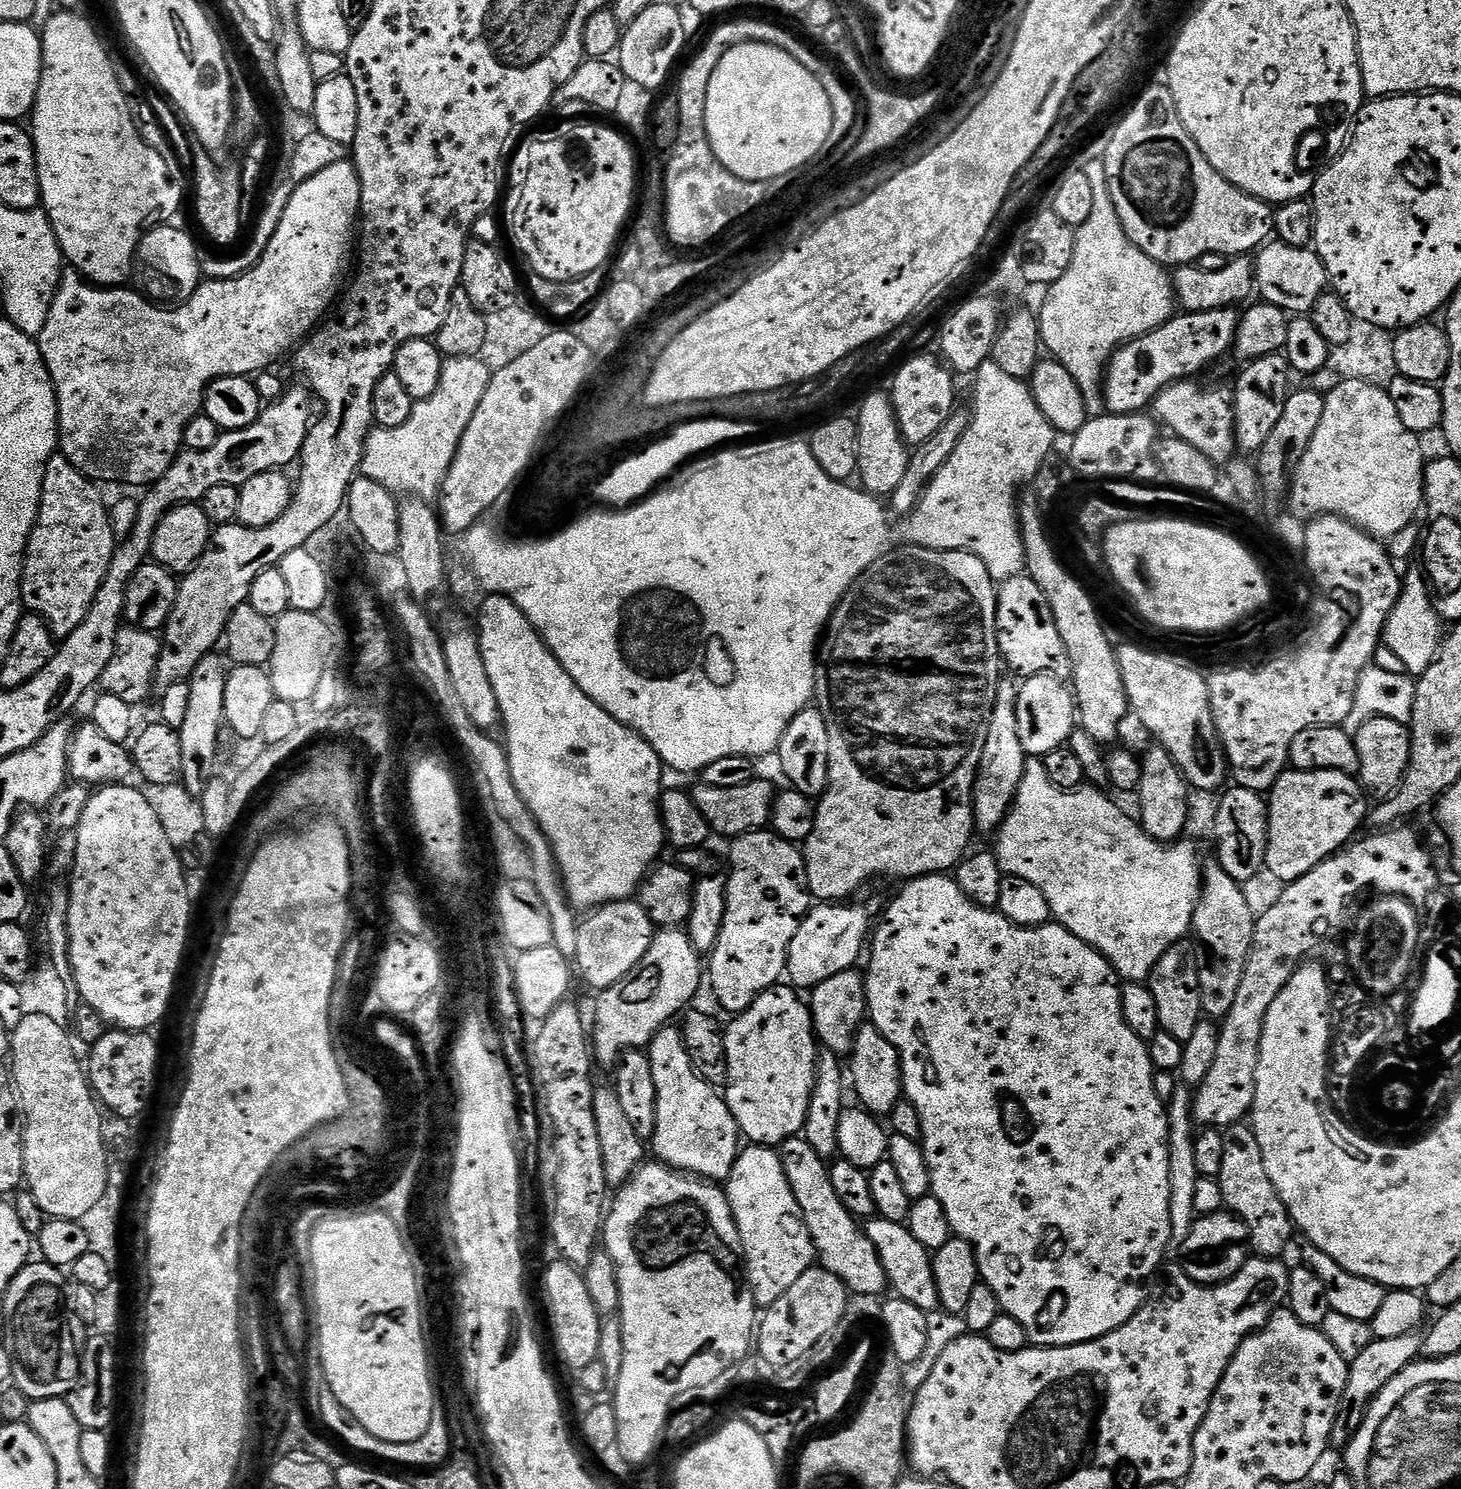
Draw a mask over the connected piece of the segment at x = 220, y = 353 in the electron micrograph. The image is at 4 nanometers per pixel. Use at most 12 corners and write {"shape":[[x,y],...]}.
{"shape":[[360,179],[296,185],[259,263],[179,306],[65,267],[59,451],[150,486],[218,378],[337,303]]}

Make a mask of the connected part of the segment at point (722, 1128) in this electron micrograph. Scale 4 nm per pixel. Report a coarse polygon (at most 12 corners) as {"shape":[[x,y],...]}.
{"shape":[[679,1027],[648,1045],[655,1159],[727,1181],[742,1151]]}

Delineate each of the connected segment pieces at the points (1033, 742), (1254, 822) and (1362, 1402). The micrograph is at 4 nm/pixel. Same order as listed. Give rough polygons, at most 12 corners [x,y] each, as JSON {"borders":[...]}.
{"borders":[[[1059,675],[1016,694],[1018,738],[1032,758],[1067,745],[1076,698]],[[1229,787],[1215,855],[1245,882],[1266,868],[1269,801]],[[1423,1335],[1373,1339],[1348,1366],[1331,1447],[1358,1434],[1372,1399],[1421,1359]]]}

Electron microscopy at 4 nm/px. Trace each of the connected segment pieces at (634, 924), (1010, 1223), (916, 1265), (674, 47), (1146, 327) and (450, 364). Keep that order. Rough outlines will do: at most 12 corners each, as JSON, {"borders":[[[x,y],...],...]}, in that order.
{"borders":[[[632,898],[578,930],[574,964],[590,987],[626,978],[654,925]],[[948,874],[870,936],[931,1195],[1029,1341],[1170,1234],[1121,981]],[[873,1218],[866,1231],[899,1299],[941,1305],[932,1265],[907,1223]],[[657,2],[623,29],[624,77],[651,90],[684,48],[684,16]],[[1103,159],[1071,268],[1045,291],[1040,339],[1089,413],[1116,349],[1162,327],[1169,269],[1138,250]],[[445,359],[403,426],[373,427],[360,472],[432,502],[493,369]]]}

